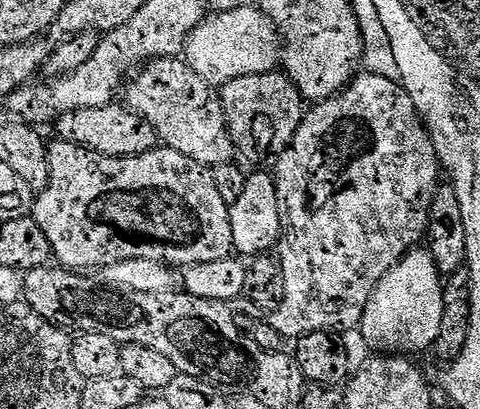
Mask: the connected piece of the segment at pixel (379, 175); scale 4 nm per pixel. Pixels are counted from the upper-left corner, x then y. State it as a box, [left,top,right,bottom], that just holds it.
[272,72,440,332]

